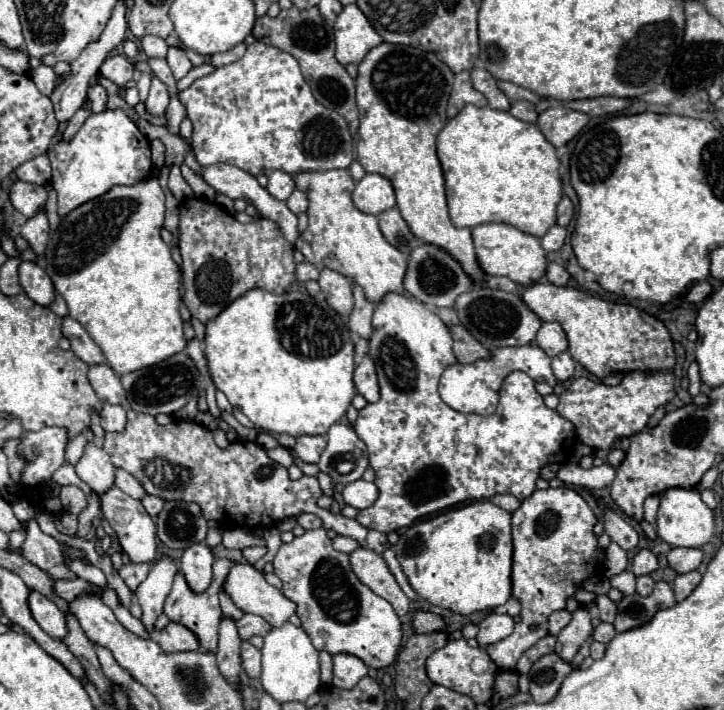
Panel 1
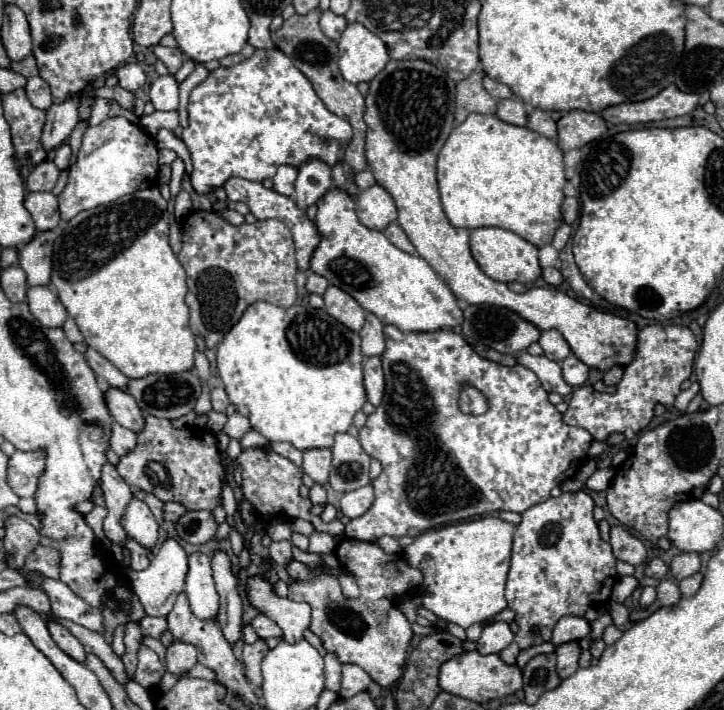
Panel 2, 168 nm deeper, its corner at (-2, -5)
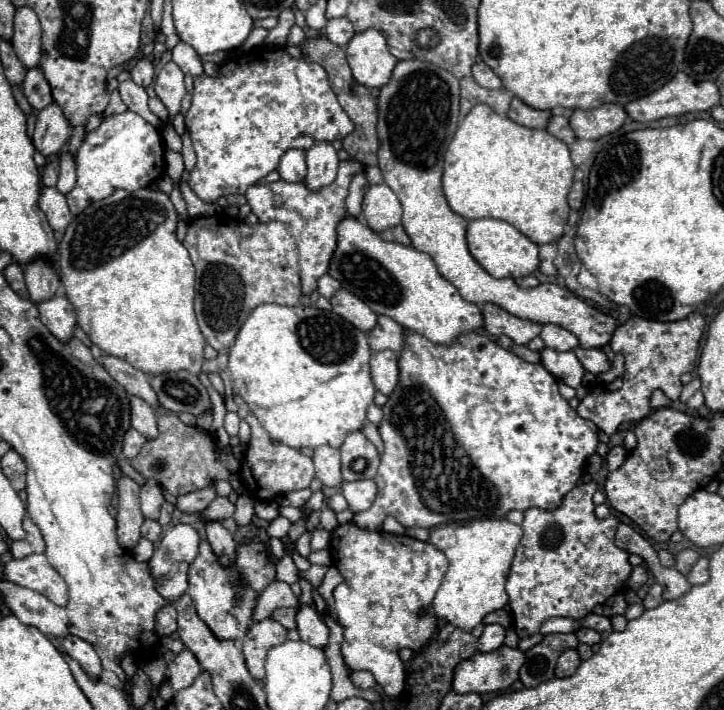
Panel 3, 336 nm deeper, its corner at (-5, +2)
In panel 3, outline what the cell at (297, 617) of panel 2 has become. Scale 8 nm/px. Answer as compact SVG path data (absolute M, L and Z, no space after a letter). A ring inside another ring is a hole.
M299 603L295 621L297 621L297 633L299 633L301 641L305 641L309 645L315 645L315 647L325 647L327 645L329 629L321 621L321 617L317 615L315 605Z

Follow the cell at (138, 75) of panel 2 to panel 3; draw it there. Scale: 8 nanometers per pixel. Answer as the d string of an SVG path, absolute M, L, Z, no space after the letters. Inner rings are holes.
M145 57L139 59L139 61L135 63L135 67L131 69L131 81L137 83L139 87L147 87L147 85L153 81L153 75L155 75L153 65L151 65L151 61L145 59Z

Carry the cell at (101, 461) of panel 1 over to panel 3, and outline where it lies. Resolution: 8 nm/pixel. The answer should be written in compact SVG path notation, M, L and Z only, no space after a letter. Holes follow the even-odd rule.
M121 477L117 481L117 539L125 549L133 549L141 537L139 527L143 523L143 515L139 509L139 489L141 487L129 477Z

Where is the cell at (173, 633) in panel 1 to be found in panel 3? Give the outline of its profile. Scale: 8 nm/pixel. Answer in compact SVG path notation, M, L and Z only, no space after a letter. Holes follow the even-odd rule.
M183 649L181 653L177 653L173 663L167 667L167 671L169 671L167 677L169 677L173 691L179 691L193 683L193 679L201 673L201 665L189 649Z

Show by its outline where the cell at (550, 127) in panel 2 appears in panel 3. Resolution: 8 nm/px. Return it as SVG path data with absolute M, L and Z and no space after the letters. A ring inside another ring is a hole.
M551 115L551 121L547 123L547 131L553 137L557 137L557 139L561 139L565 143L573 143L575 141L575 135L573 135L573 131L569 127L569 121L563 115Z

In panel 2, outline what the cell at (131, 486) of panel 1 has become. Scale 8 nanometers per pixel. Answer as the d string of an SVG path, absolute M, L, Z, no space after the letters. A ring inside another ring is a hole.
M136 492L136 498L140 498L140 500L144 500L150 508L152 508L152 514L154 514L154 518L162 524L164 522L164 502L160 502L156 496L152 496L152 494L148 494L148 492Z

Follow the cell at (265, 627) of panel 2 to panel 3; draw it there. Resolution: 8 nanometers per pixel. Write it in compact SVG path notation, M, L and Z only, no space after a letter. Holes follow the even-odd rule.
M289 607L289 609L275 609L271 619L273 621L279 621L285 629L295 629L295 607Z

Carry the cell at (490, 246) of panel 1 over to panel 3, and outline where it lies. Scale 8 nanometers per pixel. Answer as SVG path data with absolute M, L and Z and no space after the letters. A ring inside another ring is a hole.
M475 219L467 227L467 243L475 261L493 277L525 277L537 271L539 267L539 245L525 237L519 229L499 219Z

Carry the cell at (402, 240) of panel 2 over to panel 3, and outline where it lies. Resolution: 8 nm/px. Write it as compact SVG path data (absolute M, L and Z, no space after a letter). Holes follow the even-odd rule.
M395 225L395 227L391 227L391 229L385 229L385 231L381 231L379 235L381 235L385 241L397 241L397 243L401 243L401 245L411 245L411 239L409 239L409 235L405 233L403 225Z

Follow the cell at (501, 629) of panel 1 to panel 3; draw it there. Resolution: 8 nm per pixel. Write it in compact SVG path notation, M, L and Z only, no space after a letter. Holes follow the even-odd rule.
M499 623L493 625L485 625L481 637L479 637L479 651L495 651L503 645L505 641L505 627Z

